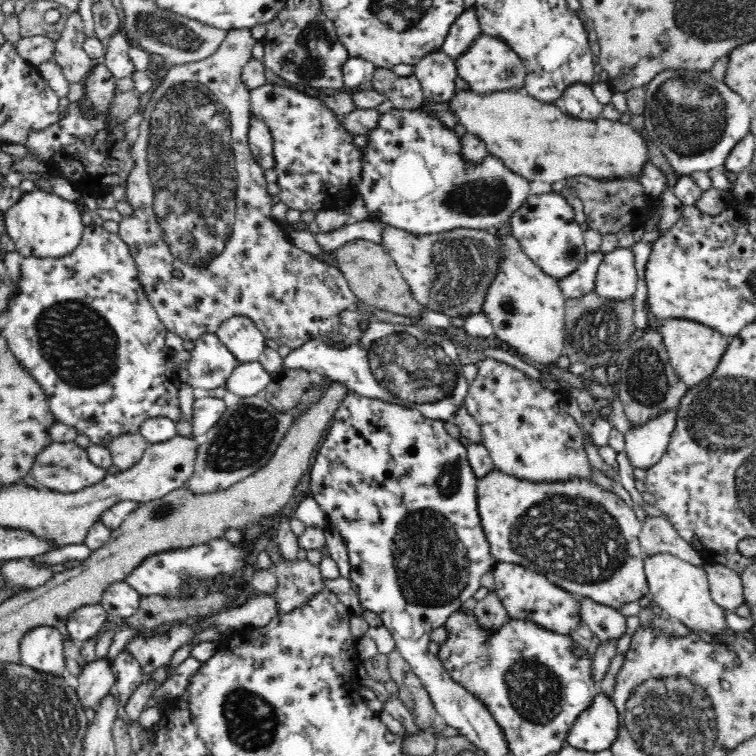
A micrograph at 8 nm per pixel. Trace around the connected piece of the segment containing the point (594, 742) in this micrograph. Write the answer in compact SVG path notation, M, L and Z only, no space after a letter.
M599 691L592 706L584 710L571 725L566 744L586 752L608 750L616 740L619 727L617 708L610 696Z

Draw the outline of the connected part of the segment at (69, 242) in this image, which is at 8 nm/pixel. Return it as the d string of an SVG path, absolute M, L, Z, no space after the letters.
M34 189L23 193L18 202L3 213L5 230L11 238L11 249L22 256L38 258L60 258L70 254L84 232L82 211L75 201L68 201L57 195L56 191Z

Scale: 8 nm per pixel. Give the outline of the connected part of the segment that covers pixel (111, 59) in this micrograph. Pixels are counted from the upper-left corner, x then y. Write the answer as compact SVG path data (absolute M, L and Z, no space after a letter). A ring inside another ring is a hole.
M124 32L116 33L105 44L106 52L102 61L117 79L131 77L136 72L136 66L128 57L128 49L132 46Z

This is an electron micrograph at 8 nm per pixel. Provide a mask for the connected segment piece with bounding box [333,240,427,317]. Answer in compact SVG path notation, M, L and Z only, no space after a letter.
M352 240L333 251L334 258L338 259L334 265L346 277L352 293L364 304L372 305L384 312L394 312L397 315L410 317L422 316L427 308L412 298L410 287L404 281L402 273L398 271L396 261L385 251L381 244L369 240Z

